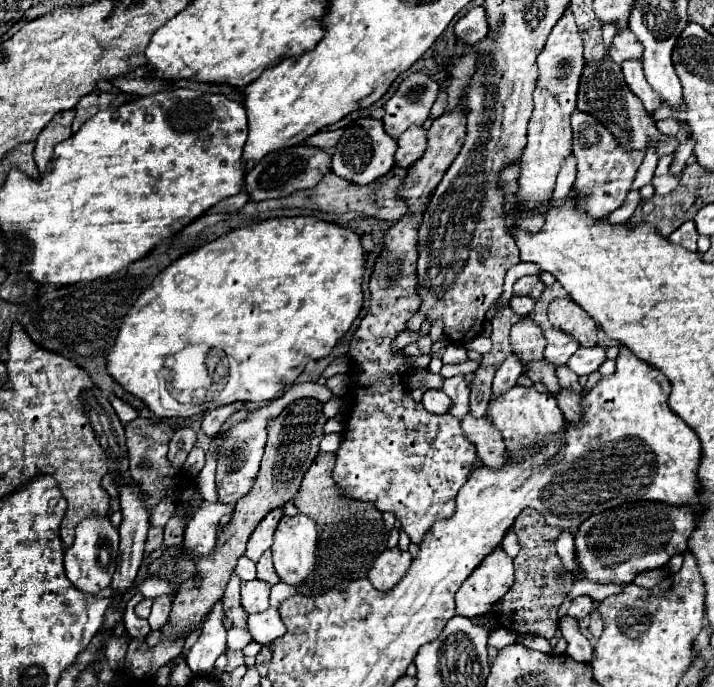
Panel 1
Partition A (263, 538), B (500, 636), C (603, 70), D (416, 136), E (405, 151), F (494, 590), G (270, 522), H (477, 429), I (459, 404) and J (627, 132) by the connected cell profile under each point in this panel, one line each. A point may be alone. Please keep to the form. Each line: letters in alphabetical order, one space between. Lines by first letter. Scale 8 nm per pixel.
A G
B
C J
D E
F
H
I

